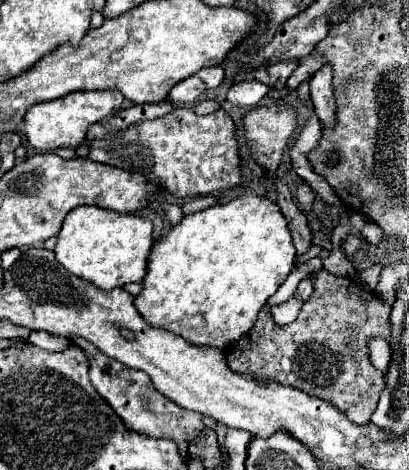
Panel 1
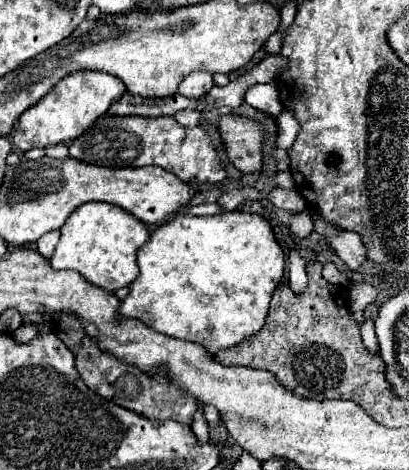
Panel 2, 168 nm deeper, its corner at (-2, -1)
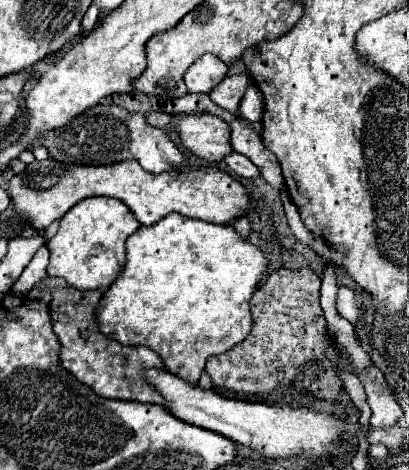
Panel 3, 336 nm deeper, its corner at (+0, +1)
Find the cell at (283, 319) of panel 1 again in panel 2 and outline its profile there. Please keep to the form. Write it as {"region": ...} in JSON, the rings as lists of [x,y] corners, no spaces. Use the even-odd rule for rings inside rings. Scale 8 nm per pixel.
{"region":[[[289,252],[289,286],[299,294],[307,288],[305,260],[297,252]]]}

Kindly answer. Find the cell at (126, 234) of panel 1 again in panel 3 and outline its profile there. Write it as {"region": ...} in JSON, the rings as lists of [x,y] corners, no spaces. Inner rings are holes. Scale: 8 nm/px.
{"region":[[[85,198],[75,204],[63,218],[59,232],[49,240],[51,260],[47,266],[49,276],[61,276],[79,290],[109,288],[123,272],[125,242],[137,232],[141,224],[133,212],[117,198]]]}

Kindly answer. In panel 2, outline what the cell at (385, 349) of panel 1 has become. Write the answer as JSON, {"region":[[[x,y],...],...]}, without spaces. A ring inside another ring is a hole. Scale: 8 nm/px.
{"region":[[[365,320],[361,324],[361,338],[363,338],[363,344],[367,346],[369,352],[377,354],[379,352],[379,344],[377,344],[377,336],[375,336],[375,328],[373,328],[373,320]]]}

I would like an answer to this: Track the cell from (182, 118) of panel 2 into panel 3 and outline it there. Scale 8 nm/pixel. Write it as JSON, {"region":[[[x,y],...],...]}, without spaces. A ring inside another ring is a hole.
{"region":[[[149,112],[147,114],[147,122],[155,124],[157,128],[167,128],[173,124],[173,120],[175,120],[175,114],[171,112]]]}

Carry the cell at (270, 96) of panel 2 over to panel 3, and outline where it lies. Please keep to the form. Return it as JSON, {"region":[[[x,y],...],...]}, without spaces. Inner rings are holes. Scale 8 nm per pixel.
{"region":[[[251,84],[241,100],[241,106],[239,106],[239,114],[247,120],[261,120],[263,118],[263,110],[265,110],[265,102],[263,102],[263,96],[261,96],[261,90],[255,88],[255,84]]]}

